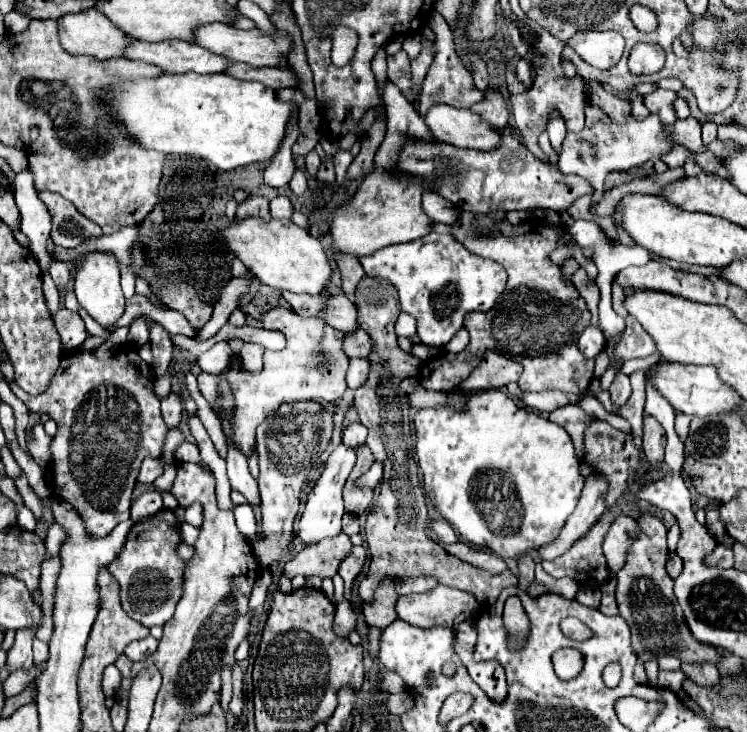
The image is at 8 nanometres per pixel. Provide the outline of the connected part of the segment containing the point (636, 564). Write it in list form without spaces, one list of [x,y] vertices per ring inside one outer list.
[[[644,514],[640,520],[640,534],[634,540],[632,548],[628,550],[626,564],[616,572],[616,602],[618,602],[618,612],[624,616],[624,620],[630,626],[632,632],[632,648],[634,654],[640,662],[650,662],[654,658],[662,656],[676,656],[682,662],[692,662],[692,664],[704,664],[712,662],[718,664],[724,652],[716,646],[702,644],[698,642],[682,614],[682,608],[674,596],[672,590],[672,578],[666,572],[666,558],[668,558],[668,548],[666,548],[666,526],[662,524],[660,518],[652,514]]]

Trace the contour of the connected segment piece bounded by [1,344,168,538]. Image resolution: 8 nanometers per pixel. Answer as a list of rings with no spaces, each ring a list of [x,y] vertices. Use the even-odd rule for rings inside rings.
[[[124,344],[122,352],[118,352],[110,360],[96,360],[92,352],[78,352],[64,358],[62,366],[56,370],[50,386],[37,396],[29,396],[14,382],[14,370],[9,356],[4,354],[1,367],[6,382],[13,393],[25,402],[31,413],[47,414],[58,424],[58,434],[50,444],[52,454],[52,488],[54,494],[70,502],[82,516],[86,532],[94,538],[106,538],[116,524],[130,518],[132,490],[136,484],[136,476],[140,464],[146,456],[160,456],[160,448],[164,444],[164,432],[168,432],[166,422],[160,414],[160,400],[152,392],[152,368],[140,360],[136,348],[132,344]]]

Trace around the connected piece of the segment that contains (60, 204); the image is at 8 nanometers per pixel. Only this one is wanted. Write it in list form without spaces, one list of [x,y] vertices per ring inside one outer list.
[[[38,192],[40,200],[46,204],[52,216],[52,240],[64,248],[76,248],[80,242],[102,236],[102,228],[88,218],[84,218],[72,202],[64,200],[54,192]]]

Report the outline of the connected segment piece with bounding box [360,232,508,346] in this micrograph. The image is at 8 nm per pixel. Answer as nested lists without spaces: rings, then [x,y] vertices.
[[[430,232],[412,242],[392,244],[388,248],[382,248],[382,250],[370,254],[370,256],[360,258],[360,262],[368,276],[384,278],[398,290],[402,312],[416,318],[418,338],[430,346],[446,346],[452,340],[452,336],[462,328],[462,320],[464,320],[466,312],[490,310],[494,306],[494,302],[498,300],[498,296],[504,292],[506,280],[508,280],[508,276],[500,264],[496,264],[492,260],[484,260],[484,258],[468,252],[454,236],[436,234],[436,232]]]

